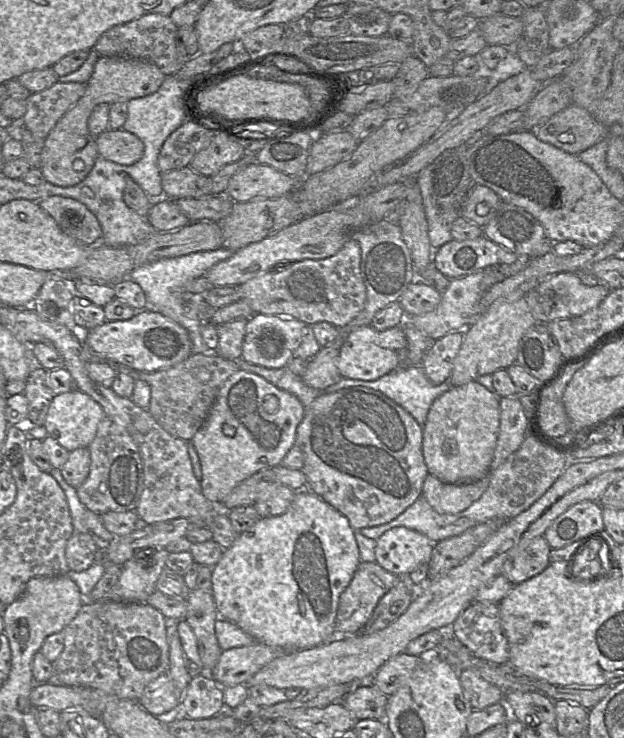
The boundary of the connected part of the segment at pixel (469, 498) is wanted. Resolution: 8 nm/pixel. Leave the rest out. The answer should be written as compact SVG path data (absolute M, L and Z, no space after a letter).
M428 474L424 480L421 495L436 512L457 514L477 501L488 485L489 475L475 482L449 484Z

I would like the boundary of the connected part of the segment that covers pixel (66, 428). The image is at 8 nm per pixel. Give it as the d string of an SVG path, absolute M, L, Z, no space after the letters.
M76 388L54 396L48 408L44 427L49 436L71 452L78 448L89 447L96 436L99 423L105 416L104 410L99 403Z

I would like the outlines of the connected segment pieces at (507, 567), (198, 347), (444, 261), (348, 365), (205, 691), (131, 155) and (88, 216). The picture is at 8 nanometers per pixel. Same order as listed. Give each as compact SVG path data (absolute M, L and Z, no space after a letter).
M536 537L504 563L501 574L513 585L518 585L545 570L550 563L550 551L545 537Z
M223 247L217 250L201 251L184 256L165 258L156 262L142 265L134 269L129 278L136 282L144 291L147 306L146 310L160 313L184 327L191 340L192 354L216 354L216 349L209 349L201 336L203 321L186 315L185 284L196 278L205 276L206 272L217 263L228 259L234 252Z
M484 236L472 240L452 240L435 250L433 255L433 265L448 279L462 278L519 260L523 259Z
M362 326L352 331L343 343L336 359L336 366L343 378L373 381L403 365L407 349L407 339L403 327L378 331Z
M209 673L191 677L176 715L192 720L211 718L225 710L223 688Z
M107 129L96 136L98 156L121 165L132 165L144 153L144 144L135 134L120 129Z
M50 196L39 202L39 206L54 218L60 229L86 247L102 240L102 229L95 215L81 202L63 196Z

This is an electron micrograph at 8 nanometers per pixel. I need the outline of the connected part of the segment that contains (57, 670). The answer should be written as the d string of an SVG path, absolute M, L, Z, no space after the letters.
M85 600L75 618L61 631L64 649L54 662L54 679L65 686L90 687L137 701L145 687L169 669L169 623L147 603Z

